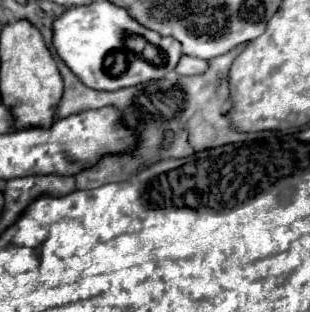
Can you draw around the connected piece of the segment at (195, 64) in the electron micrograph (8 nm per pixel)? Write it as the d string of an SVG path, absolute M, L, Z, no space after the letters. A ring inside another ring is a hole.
M182 56L182 60L178 62L176 72L178 74L186 74L186 76L194 76L194 74L202 74L206 72L208 62L200 60L200 58L192 58L192 56Z

